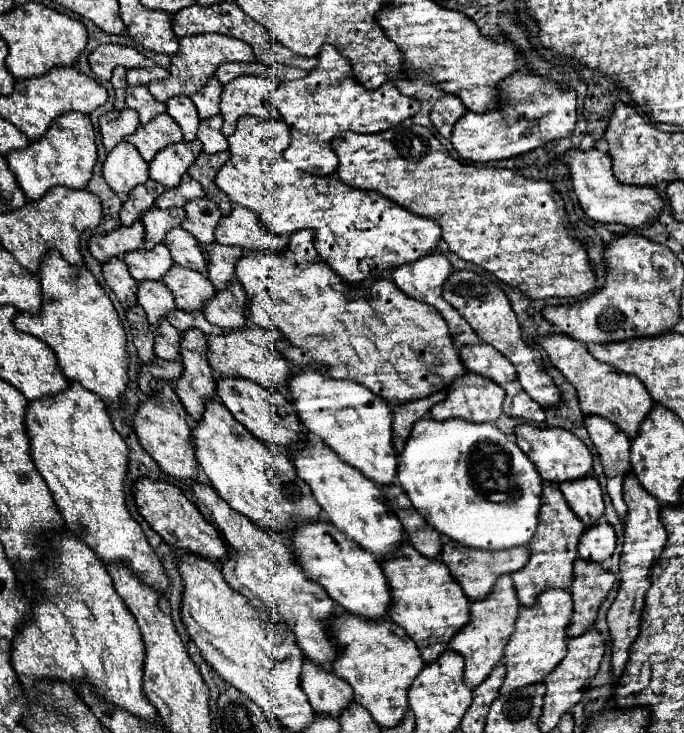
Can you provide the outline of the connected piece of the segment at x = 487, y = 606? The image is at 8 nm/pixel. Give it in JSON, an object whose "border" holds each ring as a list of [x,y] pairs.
{"border":[[[502,576],[494,584],[492,594],[488,594],[484,600],[476,600],[470,604],[468,624],[450,640],[450,648],[466,658],[464,684],[468,684],[468,688],[476,688],[478,684],[482,684],[486,680],[486,676],[492,672],[492,668],[496,666],[496,662],[502,660],[504,646],[508,644],[510,634],[514,632],[514,622],[516,622],[518,610],[520,610],[520,602],[516,598],[510,576]]]}

